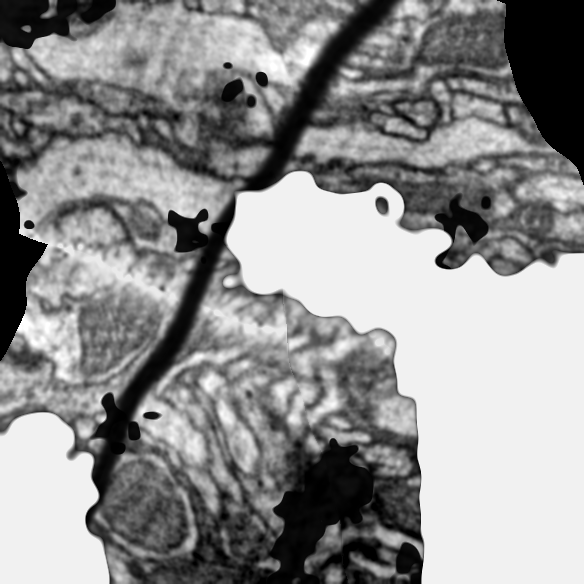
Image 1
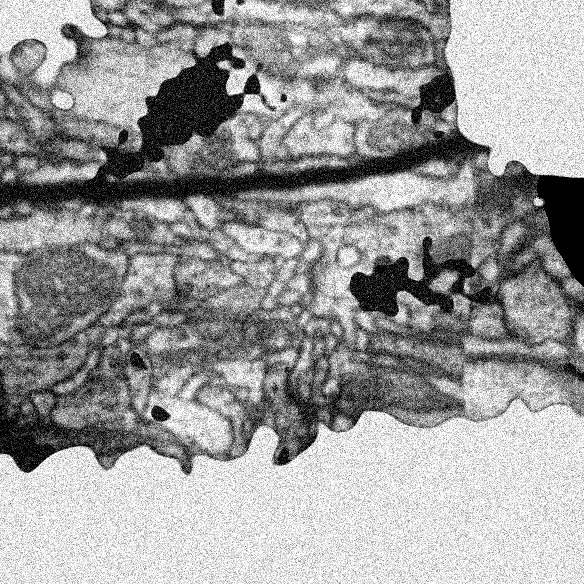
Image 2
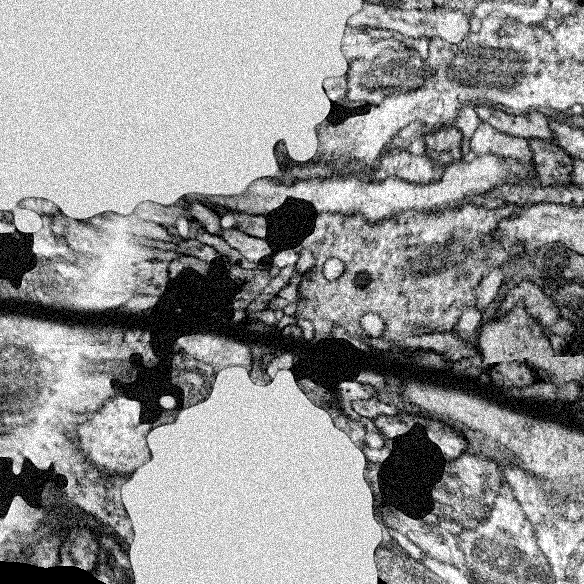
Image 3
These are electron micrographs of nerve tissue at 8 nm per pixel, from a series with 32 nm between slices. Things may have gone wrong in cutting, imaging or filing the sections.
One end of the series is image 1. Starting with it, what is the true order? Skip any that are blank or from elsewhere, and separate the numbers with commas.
1, 2, 3

